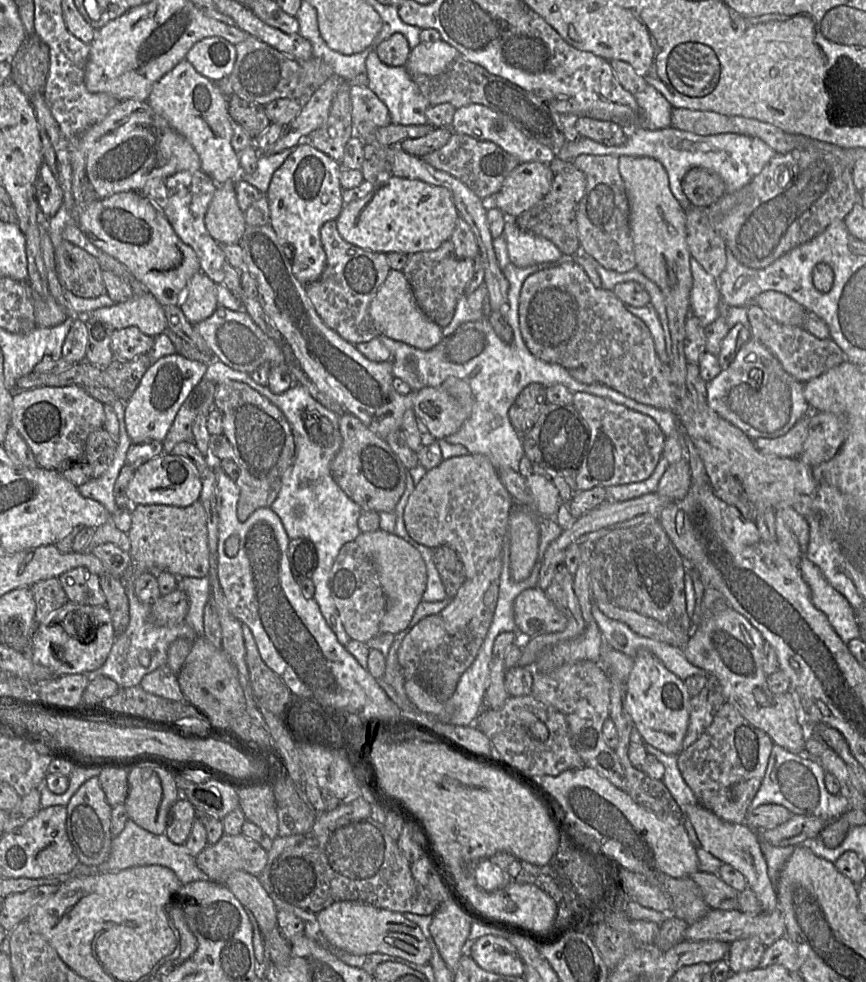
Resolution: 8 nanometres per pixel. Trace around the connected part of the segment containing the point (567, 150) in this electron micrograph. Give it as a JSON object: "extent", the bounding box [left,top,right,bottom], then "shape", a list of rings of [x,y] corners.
{"extent":[556,126,777,211],"shape":[[[671,126],[658,130],[632,128],[628,131],[627,141],[621,146],[604,146],[581,136],[574,142],[566,142],[556,154],[563,161],[573,161],[580,155],[612,155],[616,157],[649,157],[659,161],[665,168],[669,187],[681,207],[687,211],[691,203],[682,189],[682,180],[694,167],[702,167],[718,174],[725,184],[727,193],[735,192],[747,185],[758,175],[777,153],[761,139],[736,133],[697,135]]]}

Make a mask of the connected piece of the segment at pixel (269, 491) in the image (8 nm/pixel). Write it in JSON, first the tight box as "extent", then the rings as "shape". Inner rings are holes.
{"extent":[235,470,282,522],"shape":[[[241,470],[235,483],[240,490],[237,517],[244,522],[258,508],[271,506],[278,496],[282,479],[261,480]]]}

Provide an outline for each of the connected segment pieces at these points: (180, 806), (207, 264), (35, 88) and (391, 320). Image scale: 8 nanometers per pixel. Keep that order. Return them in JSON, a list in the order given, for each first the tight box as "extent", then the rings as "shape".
[{"extent":[166,800,196,845],"shape":[[[177,800],[170,808],[166,836],[176,845],[183,845],[196,819],[196,809],[188,800]]]},{"extent":[139,170,242,303],"shape":[[[196,170],[178,172],[162,180],[158,186],[145,186],[139,192],[162,211],[178,237],[194,250],[200,271],[217,285],[226,287],[242,303],[241,272],[229,264],[221,245],[211,237],[205,226],[205,215],[216,188],[217,184],[209,175]]]},{"extent":[9,35,50,98],"shape":[[[27,35],[16,55],[10,60],[10,64],[11,76],[9,80],[15,83],[28,98],[36,93],[43,93],[49,72],[50,51],[48,45],[38,35]]]},{"extent":[369,270,444,350],"shape":[[[390,270],[370,303],[369,314],[380,335],[420,350],[429,350],[444,338],[442,328],[430,320],[418,306],[412,288],[402,271]]]}]

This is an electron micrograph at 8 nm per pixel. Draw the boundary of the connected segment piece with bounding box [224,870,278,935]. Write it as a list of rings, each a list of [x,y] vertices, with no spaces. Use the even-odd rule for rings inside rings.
[[[234,871],[224,885],[242,904],[248,916],[255,918],[261,935],[278,927],[278,909],[257,876]]]

